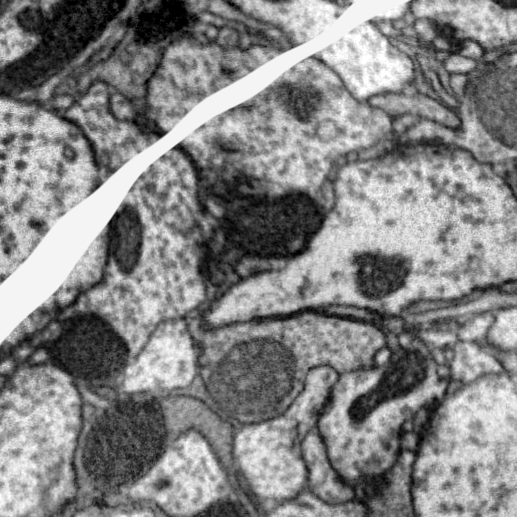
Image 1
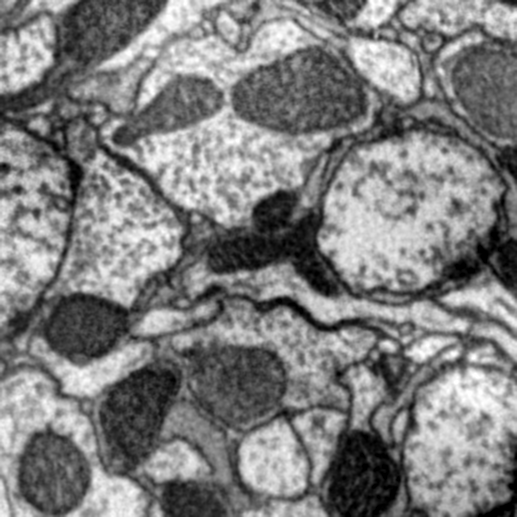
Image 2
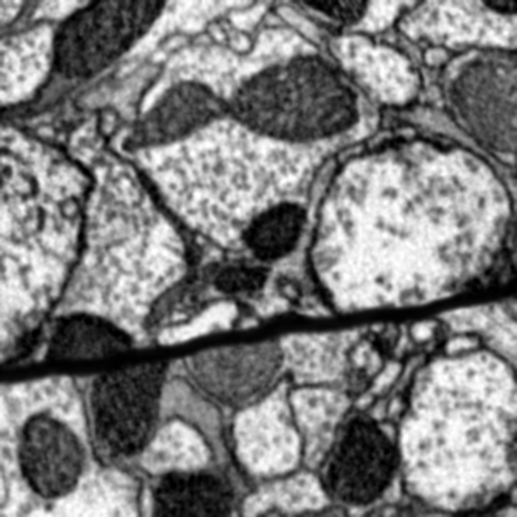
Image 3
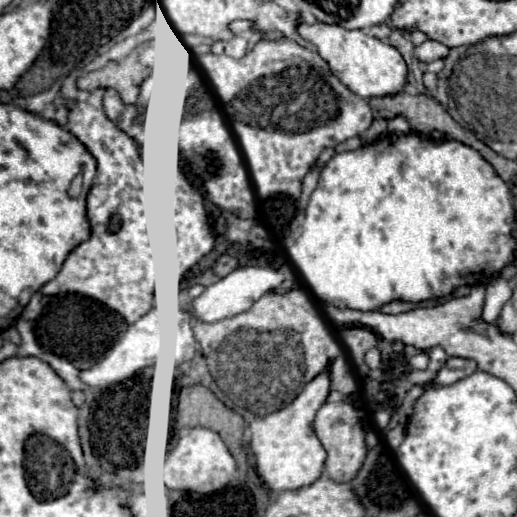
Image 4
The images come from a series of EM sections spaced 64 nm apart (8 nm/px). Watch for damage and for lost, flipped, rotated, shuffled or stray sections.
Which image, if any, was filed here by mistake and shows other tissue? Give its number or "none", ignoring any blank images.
none

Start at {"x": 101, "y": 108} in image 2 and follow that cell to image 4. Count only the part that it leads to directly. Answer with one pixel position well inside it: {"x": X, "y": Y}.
{"x": 113, "y": 107}

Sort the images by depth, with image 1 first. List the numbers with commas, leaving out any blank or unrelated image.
1, 4, 3, 2

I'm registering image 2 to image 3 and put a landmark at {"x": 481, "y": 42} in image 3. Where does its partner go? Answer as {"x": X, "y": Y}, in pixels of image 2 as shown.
{"x": 478, "y": 28}

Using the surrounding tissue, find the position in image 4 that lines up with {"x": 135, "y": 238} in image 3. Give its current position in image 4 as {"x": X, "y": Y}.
{"x": 131, "y": 216}

